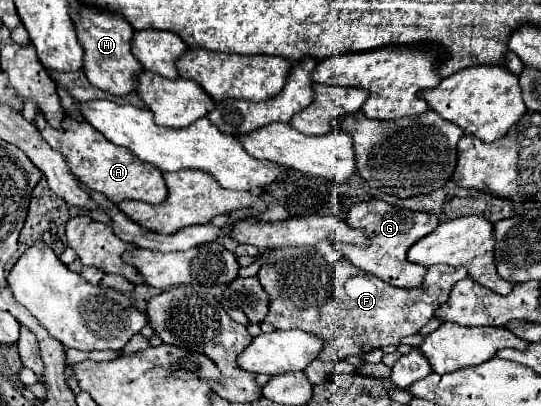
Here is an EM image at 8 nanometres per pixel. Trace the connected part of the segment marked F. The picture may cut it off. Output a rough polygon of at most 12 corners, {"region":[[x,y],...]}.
{"region":[[329,239],[261,253],[275,329],[325,341],[321,361],[399,345],[465,267],[399,289]]}

